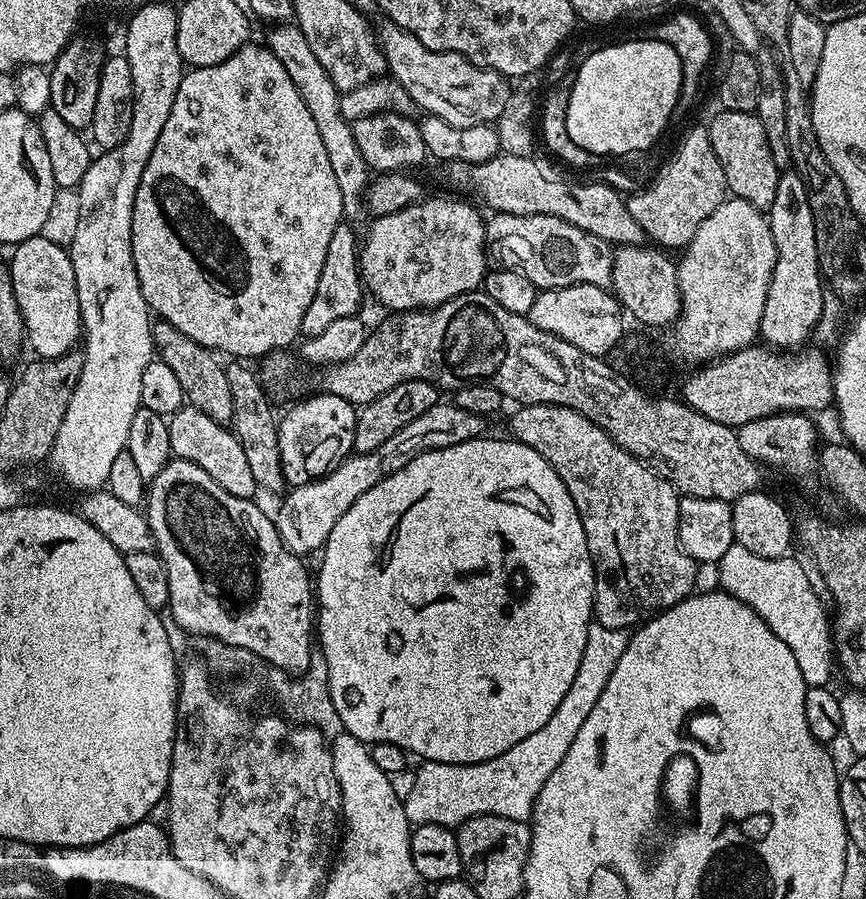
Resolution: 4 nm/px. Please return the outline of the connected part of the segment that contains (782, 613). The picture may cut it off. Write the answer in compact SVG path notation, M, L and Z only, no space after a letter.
M733 542L730 550L726 550L726 554L722 554L722 558L718 561L719 587L729 592L734 598L746 602L746 606L750 606L750 610L754 610L754 614L758 614L762 622L766 622L766 626L770 626L770 630L774 630L774 634L778 634L778 638L782 638L782 642L786 642L786 646L794 650L798 670L802 670L802 678L808 687L823 688L829 683L832 668L834 672L834 641L830 616L829 613L828 616L824 613L824 604L820 601L820 596L816 593L816 588L812 585L807 570L798 561L792 559L791 555L782 558L762 558L758 554L750 554L746 546Z

